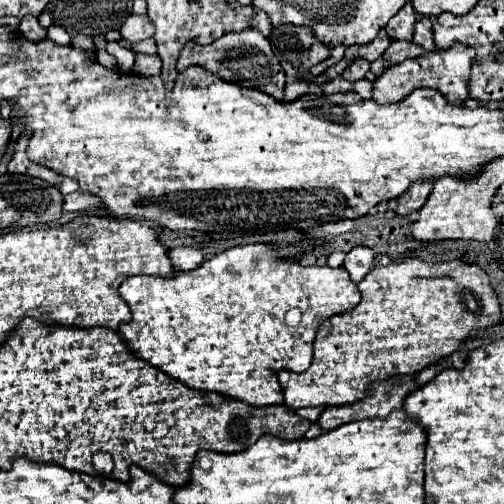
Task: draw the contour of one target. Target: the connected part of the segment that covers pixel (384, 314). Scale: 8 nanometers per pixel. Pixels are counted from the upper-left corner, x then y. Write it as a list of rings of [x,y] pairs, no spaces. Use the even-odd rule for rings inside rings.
[[[405,258],[389,266],[375,266],[359,284],[361,304],[347,314],[333,316],[319,328],[313,344],[313,364],[303,372],[279,372],[279,384],[289,408],[301,406],[341,406],[359,402],[367,396],[373,382],[399,374],[417,374],[433,366],[441,358],[453,354],[473,330],[483,330],[501,322],[497,292],[491,288],[489,276],[475,264],[459,260],[443,264],[427,264],[421,258]]]

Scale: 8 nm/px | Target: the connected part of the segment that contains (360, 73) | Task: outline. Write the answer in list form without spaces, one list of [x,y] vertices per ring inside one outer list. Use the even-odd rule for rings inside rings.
[[[353,60],[351,66],[343,72],[343,78],[349,82],[357,82],[361,78],[365,78],[365,74],[369,72],[369,62],[367,60]]]

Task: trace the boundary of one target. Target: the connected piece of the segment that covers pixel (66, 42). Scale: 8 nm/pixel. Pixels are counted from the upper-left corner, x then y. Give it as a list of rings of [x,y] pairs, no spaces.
[[[51,26],[49,30],[47,30],[47,38],[51,40],[51,42],[55,42],[55,44],[59,44],[59,46],[71,46],[71,36],[61,28],[61,26]]]

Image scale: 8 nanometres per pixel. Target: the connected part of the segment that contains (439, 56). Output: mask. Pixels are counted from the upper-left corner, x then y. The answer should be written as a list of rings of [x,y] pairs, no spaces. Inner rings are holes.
[[[455,44],[451,50],[433,50],[419,58],[405,60],[397,66],[391,66],[383,72],[381,78],[377,78],[373,84],[373,100],[377,104],[395,104],[409,96],[415,88],[435,88],[439,90],[451,104],[459,106],[469,98],[469,76],[471,66],[475,62],[475,50],[471,46]]]

